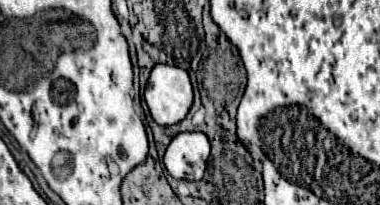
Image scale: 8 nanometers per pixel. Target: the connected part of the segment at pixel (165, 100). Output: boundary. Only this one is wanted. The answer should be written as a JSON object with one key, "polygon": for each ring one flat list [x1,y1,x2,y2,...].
{"polygon":[[156,64,148,78,144,100,156,124,178,124,186,118,194,100,188,72,178,66]]}

